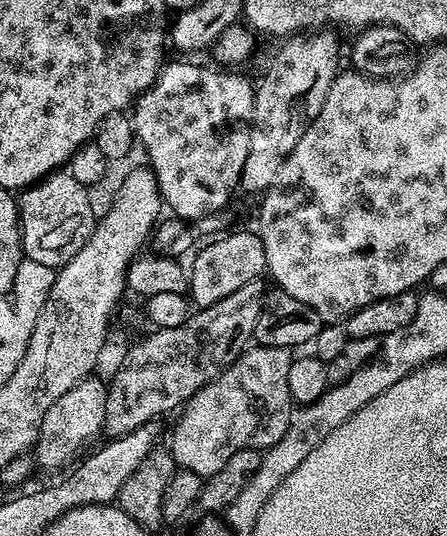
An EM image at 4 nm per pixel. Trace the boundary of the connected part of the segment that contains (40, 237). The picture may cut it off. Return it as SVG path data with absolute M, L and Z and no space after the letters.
M68 171L50 173L36 185L20 190L16 198L17 220L21 223L21 252L28 260L56 270L66 265L93 233L95 213L89 202L90 190Z

